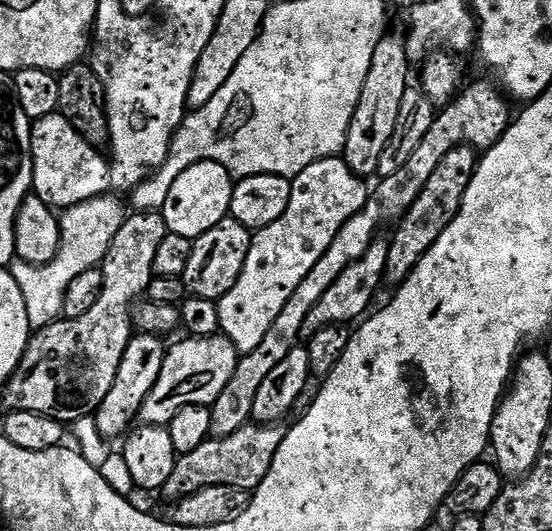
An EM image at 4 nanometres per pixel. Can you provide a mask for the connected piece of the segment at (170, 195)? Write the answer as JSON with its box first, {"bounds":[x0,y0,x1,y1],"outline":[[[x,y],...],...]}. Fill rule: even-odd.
{"bounds":[162,162,233,240],"outline":[[[199,162],[186,168],[182,176],[172,178],[168,184],[166,204],[162,211],[168,233],[195,240],[210,232],[214,224],[229,217],[233,185],[232,173],[217,162]]]}

